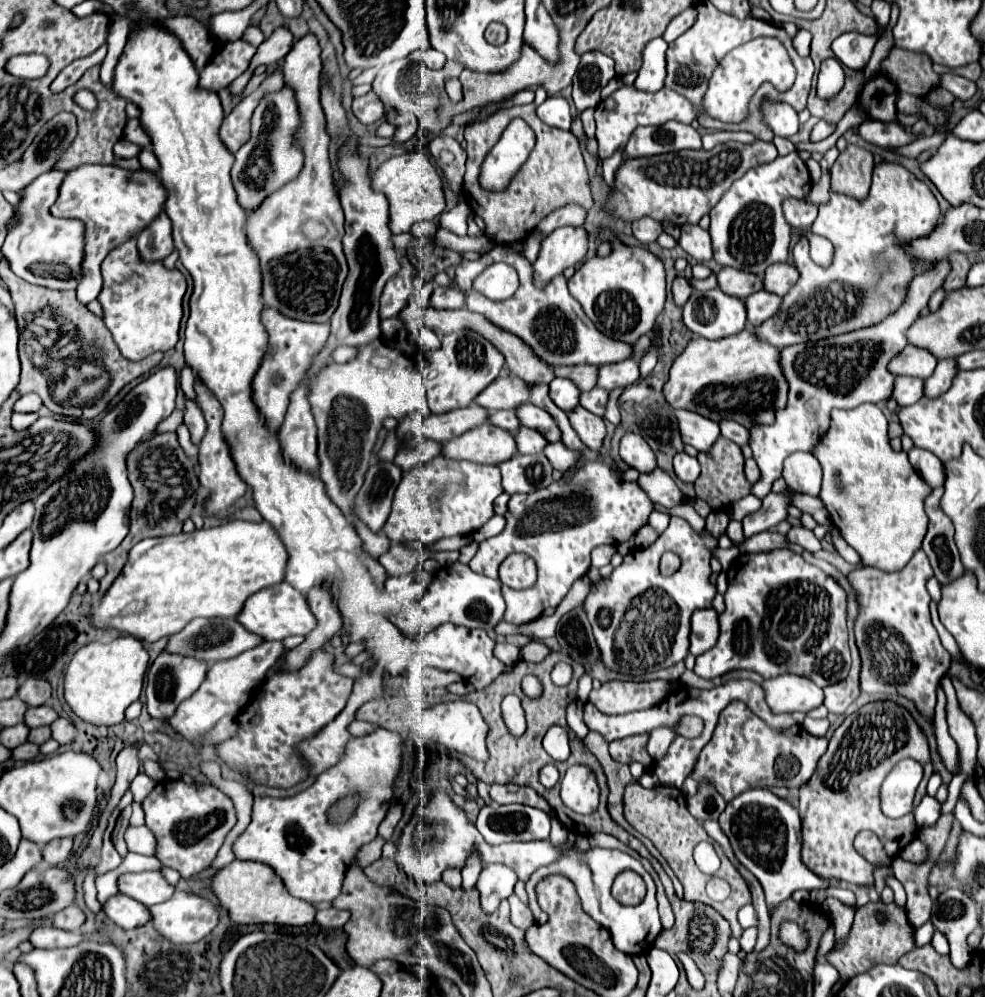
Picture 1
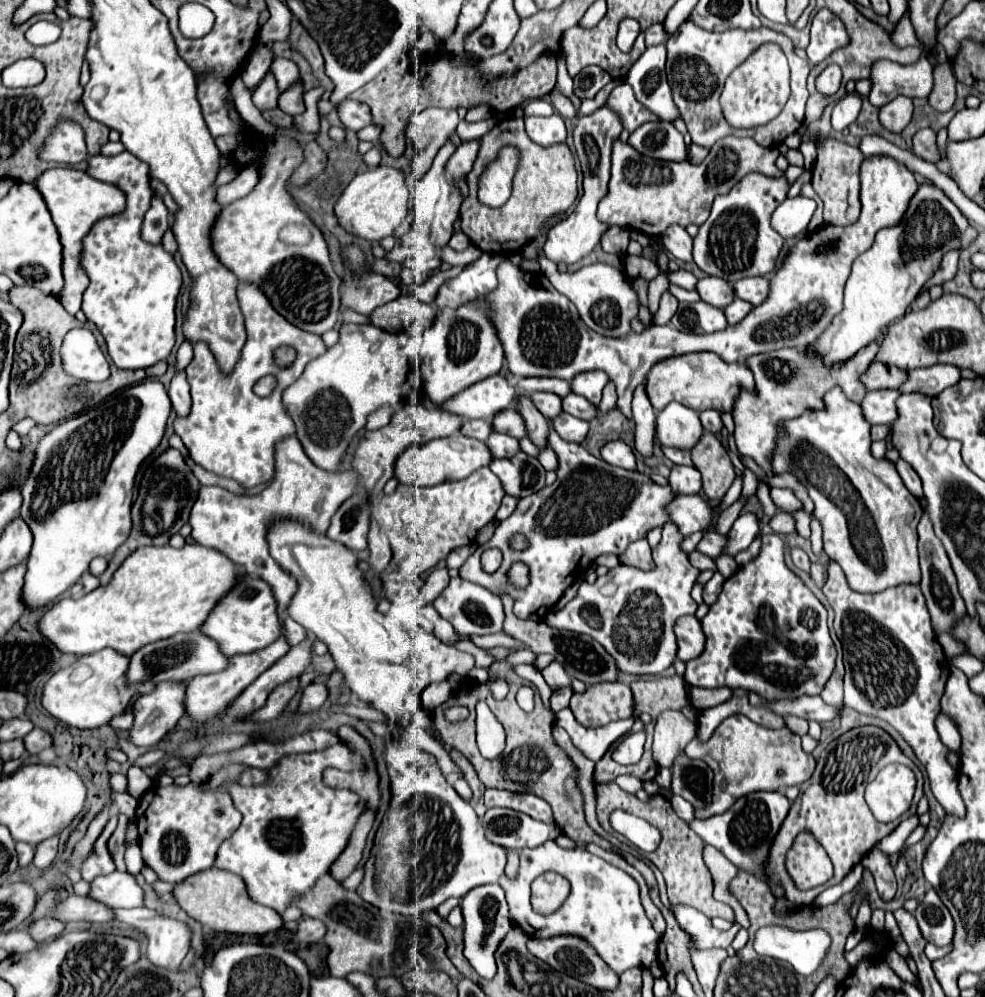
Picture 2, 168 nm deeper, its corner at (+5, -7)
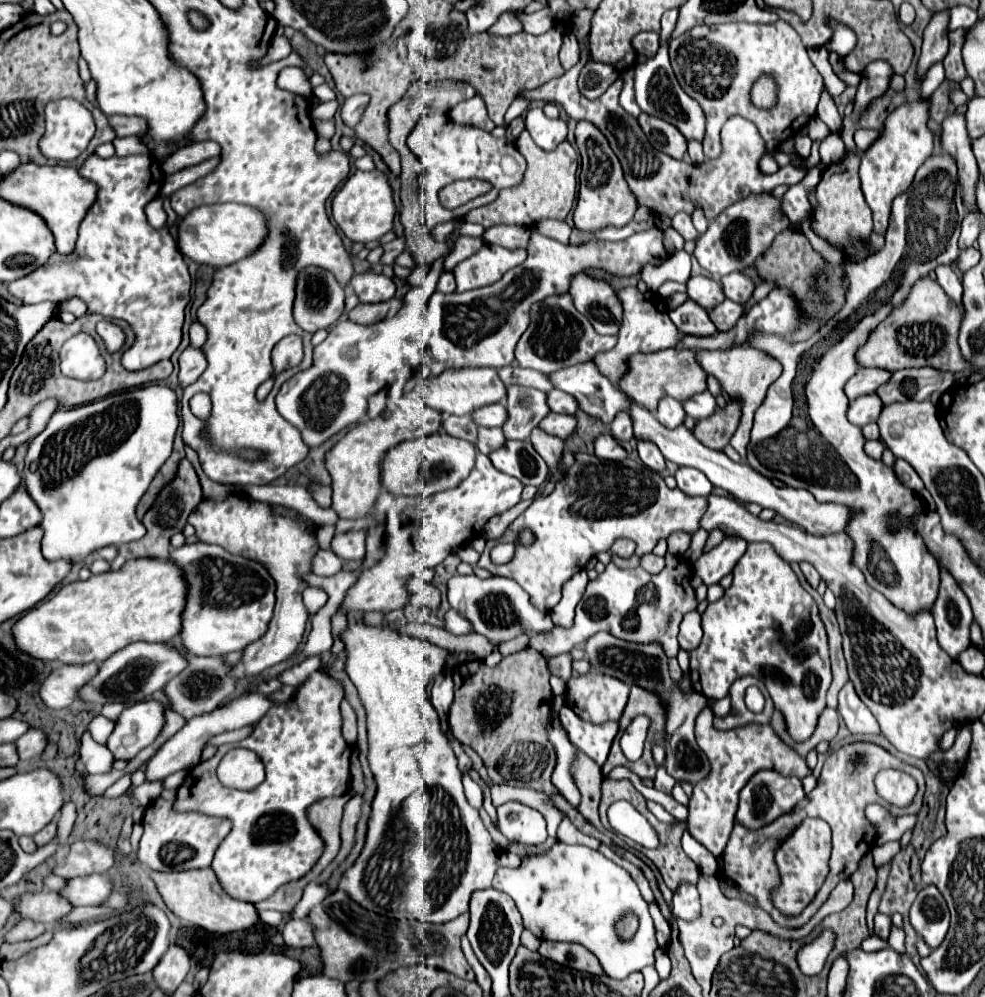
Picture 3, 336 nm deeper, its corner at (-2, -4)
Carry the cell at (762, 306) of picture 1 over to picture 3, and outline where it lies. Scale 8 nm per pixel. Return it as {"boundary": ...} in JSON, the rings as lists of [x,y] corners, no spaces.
{"boundary":[[[725,299],[723,303],[719,303],[719,307],[713,307],[709,313],[711,313],[711,321],[715,321],[717,331],[729,331],[743,315],[743,307],[735,301]]]}

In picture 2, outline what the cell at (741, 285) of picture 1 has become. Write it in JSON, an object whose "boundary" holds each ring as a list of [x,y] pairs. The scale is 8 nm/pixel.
{"boundary":[[[706,276],[698,282],[696,286],[696,292],[700,294],[700,298],[716,308],[724,308],[728,306],[728,302],[734,300],[734,290],[732,290],[732,284],[722,280],[722,278],[712,278],[712,276]]]}

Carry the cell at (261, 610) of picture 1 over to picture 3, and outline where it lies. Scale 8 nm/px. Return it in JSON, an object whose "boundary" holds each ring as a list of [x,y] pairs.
{"boundary":[[[185,543],[183,547],[171,551],[169,561],[179,565],[183,577],[187,579],[187,607],[183,609],[183,631],[179,633],[179,643],[191,655],[227,655],[231,651],[243,651],[249,643],[265,635],[269,619],[275,607],[275,581],[269,571],[243,555],[231,555],[219,545],[211,543]]]}

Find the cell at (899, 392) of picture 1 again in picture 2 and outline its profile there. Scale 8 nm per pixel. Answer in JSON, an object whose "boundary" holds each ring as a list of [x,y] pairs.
{"boundary":[[[898,390],[868,392],[860,404],[866,420],[872,424],[890,426],[896,420],[896,398],[900,398]]]}

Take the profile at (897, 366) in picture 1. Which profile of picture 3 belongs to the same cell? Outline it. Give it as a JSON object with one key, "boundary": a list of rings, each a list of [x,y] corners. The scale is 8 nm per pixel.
{"boundary":[[[861,367],[845,385],[845,393],[849,399],[857,399],[861,395],[869,395],[875,393],[875,389],[883,383],[887,383],[887,379],[891,377],[889,371],[883,369],[865,369]]]}

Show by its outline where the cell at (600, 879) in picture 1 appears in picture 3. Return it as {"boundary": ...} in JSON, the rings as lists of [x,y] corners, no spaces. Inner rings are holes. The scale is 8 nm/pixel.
{"boundary":[[[555,843],[549,853],[525,859],[519,869],[499,869],[493,887],[515,901],[523,915],[525,929],[539,939],[587,947],[597,955],[603,971],[613,979],[625,979],[629,973],[655,963],[653,951],[657,949],[657,941],[647,903],[631,875],[599,851],[583,845]],[[625,911],[639,913],[641,919],[641,927],[631,941],[621,941],[615,935],[615,923]]]}

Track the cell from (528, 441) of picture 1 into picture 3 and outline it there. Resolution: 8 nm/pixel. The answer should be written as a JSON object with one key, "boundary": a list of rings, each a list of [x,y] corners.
{"boundary":[[[479,427],[479,439],[475,443],[475,447],[477,447],[479,453],[489,455],[491,451],[503,447],[503,443],[505,443],[505,437],[503,437],[503,431],[499,427],[493,427],[493,429]]]}

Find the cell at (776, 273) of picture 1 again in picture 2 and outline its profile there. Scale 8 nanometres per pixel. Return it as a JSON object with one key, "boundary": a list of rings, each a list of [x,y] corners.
{"boundary":[[[764,276],[742,278],[734,284],[734,294],[736,294],[736,298],[742,298],[754,306],[760,306],[760,302],[764,302],[764,298],[768,298],[768,286],[770,286],[770,282]]]}

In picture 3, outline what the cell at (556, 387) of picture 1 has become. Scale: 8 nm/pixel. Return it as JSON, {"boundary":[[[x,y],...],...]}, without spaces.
{"boundary":[[[507,385],[507,423],[503,423],[503,435],[505,439],[527,439],[530,437],[533,427],[549,413],[545,393],[519,387],[519,385]]]}

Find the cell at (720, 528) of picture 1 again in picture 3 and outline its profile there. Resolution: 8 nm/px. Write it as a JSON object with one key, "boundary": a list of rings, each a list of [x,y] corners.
{"boundary":[[[685,532],[672,533],[671,537],[667,537],[667,543],[669,543],[669,553],[681,557],[691,543],[691,535]]]}

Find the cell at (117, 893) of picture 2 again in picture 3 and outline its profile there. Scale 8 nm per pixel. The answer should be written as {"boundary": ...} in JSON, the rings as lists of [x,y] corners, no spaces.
{"boundary":[[[85,875],[67,881],[67,885],[59,891],[63,899],[67,899],[73,907],[79,905],[99,905],[113,893],[113,883],[103,875]]]}

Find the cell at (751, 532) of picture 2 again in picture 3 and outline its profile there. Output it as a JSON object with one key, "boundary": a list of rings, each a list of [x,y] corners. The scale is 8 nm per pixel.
{"boundary":[[[725,537],[721,545],[697,559],[695,575],[699,575],[705,585],[719,583],[721,577],[731,573],[735,563],[745,553],[745,547],[747,543],[741,537]]]}

